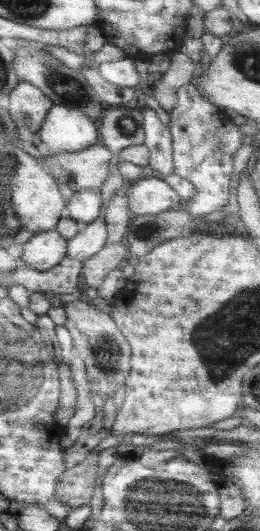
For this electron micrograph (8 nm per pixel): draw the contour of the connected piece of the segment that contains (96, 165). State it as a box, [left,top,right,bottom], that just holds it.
[40,141,112,192]

